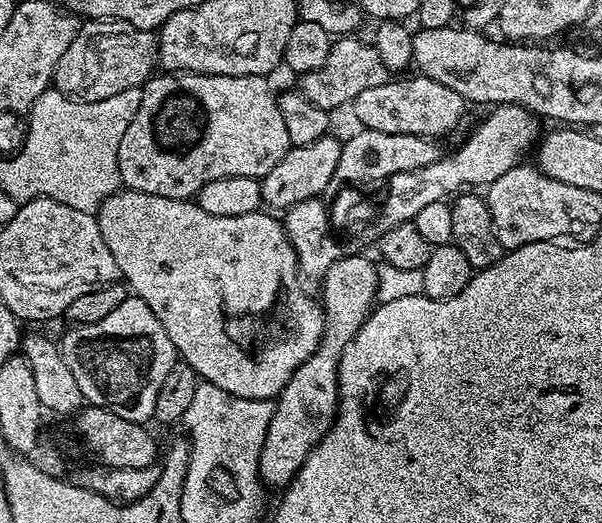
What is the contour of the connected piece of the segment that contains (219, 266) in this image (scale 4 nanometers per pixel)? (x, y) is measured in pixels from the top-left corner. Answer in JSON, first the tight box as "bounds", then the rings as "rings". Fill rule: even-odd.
{"bounds":[95,190,325,400],"rings":[[[119,190],[114,196],[108,196],[95,215],[99,222],[99,230],[103,230],[103,242],[107,242],[107,250],[115,254],[115,262],[119,266],[124,283],[131,289],[132,295],[147,302],[151,314],[155,314],[163,330],[167,330],[167,338],[171,338],[178,357],[184,363],[190,364],[204,383],[219,386],[219,390],[227,390],[227,394],[239,398],[273,400],[280,396],[291,376],[299,370],[299,366],[303,366],[303,362],[307,362],[307,358],[315,354],[321,342],[321,336],[325,333],[325,314],[322,305],[314,297],[313,301],[305,293],[305,288],[297,277],[298,249],[287,228],[273,217],[276,215],[265,210],[258,210],[251,214],[239,214],[239,218],[215,218],[207,214],[207,210],[203,210],[201,205],[193,200],[163,198],[155,194],[143,194],[132,190]]]}

